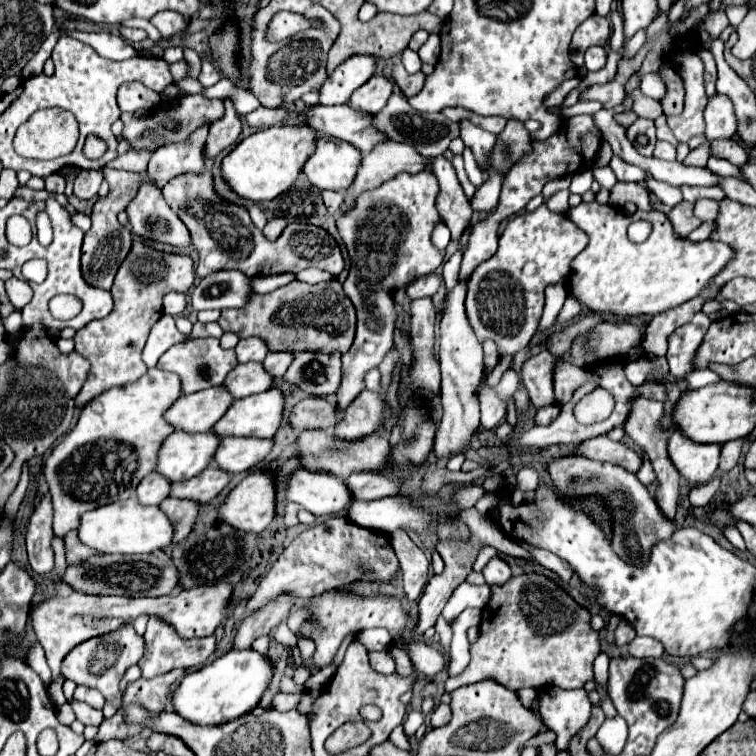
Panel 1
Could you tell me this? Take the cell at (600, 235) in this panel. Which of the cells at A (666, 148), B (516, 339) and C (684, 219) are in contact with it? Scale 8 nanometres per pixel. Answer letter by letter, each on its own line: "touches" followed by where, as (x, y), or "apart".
A: apart
B: touches (576, 256)
C: touches (673, 228)

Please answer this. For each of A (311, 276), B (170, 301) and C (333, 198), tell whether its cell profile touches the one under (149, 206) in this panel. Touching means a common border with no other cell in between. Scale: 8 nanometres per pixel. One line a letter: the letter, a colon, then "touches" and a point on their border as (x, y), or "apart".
A: apart
B: apart
C: apart

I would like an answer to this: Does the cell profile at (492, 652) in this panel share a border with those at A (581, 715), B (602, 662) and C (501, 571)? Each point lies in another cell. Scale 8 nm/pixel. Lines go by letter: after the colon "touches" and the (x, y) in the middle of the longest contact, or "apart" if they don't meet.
A: touches (560, 687)
B: touches (593, 664)
C: touches (502, 584)

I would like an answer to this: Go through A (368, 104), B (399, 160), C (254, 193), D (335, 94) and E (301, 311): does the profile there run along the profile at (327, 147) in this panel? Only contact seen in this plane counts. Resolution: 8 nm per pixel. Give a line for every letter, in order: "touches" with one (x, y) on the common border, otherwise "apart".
A: apart
B: touches (355, 173)
C: touches (311, 154)
D: apart
E: apart

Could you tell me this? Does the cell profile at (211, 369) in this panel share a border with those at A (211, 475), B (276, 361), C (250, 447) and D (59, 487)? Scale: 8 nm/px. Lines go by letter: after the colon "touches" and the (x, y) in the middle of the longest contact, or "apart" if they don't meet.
A: apart
B: apart
C: apart
D: touches (175, 373)

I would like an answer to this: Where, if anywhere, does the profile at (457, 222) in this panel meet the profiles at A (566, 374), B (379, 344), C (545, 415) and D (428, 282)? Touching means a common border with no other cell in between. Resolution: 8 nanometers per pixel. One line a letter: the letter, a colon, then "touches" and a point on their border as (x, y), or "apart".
A: apart
B: touches (436, 195)
C: apart
D: apart

